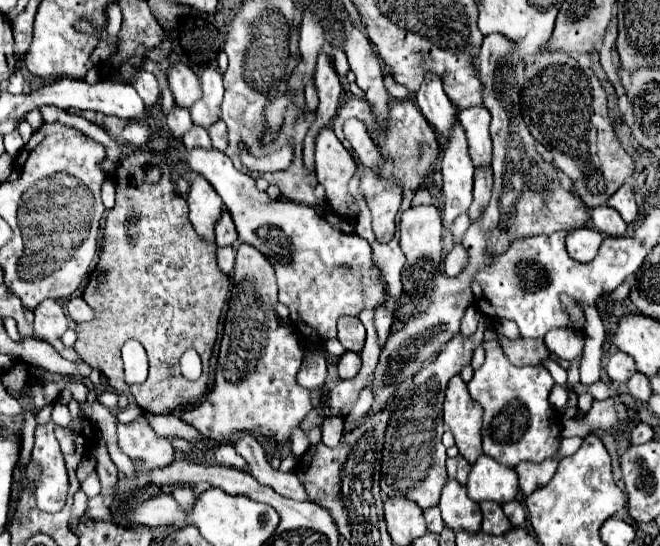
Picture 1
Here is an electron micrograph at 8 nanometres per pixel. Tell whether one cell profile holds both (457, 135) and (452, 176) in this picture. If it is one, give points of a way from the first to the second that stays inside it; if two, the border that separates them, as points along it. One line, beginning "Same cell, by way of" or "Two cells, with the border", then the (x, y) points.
Same cell, by way of (454, 156)

